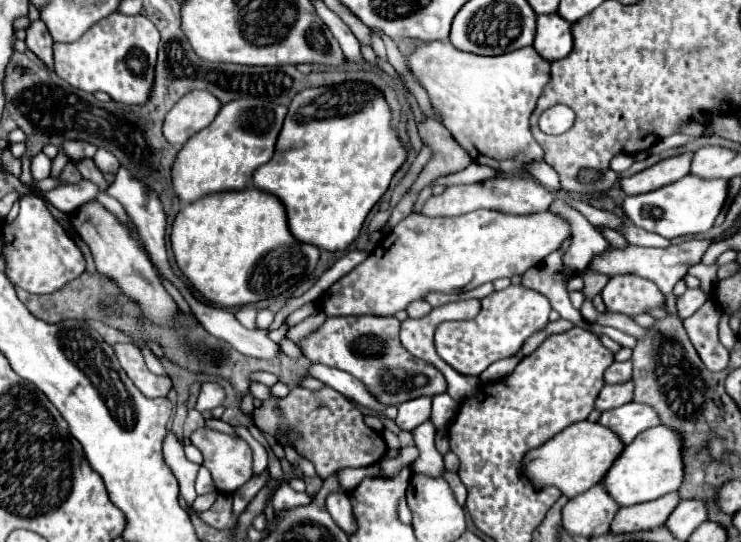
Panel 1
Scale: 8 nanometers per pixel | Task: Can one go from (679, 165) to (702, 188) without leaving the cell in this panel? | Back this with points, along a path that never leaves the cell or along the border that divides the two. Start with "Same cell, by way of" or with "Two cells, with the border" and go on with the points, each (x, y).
Two cells, with the border (627, 196), (642, 195), (643, 193), (656, 191), (690, 174)

